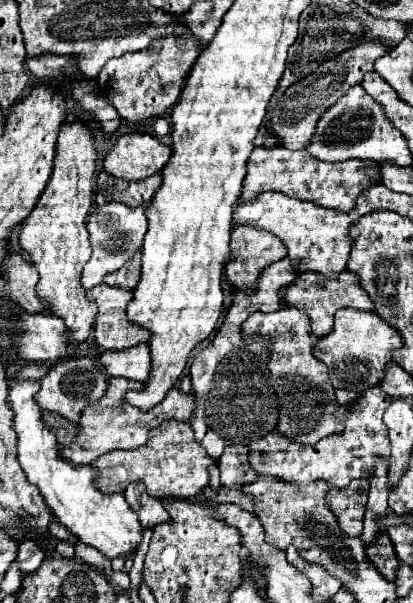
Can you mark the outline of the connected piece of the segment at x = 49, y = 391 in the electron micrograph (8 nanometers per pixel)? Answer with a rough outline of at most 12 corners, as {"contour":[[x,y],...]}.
{"contour":[[91,358],[53,364],[35,402],[71,422],[107,390]]}

